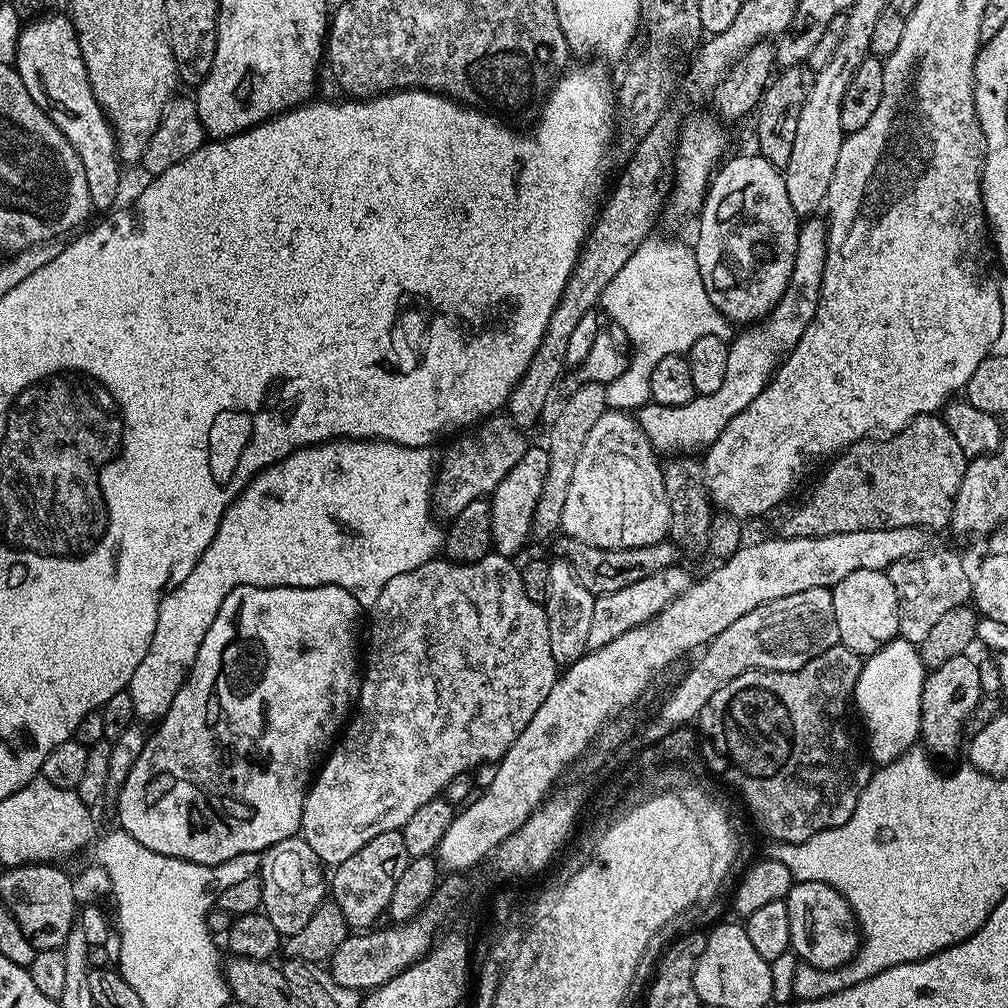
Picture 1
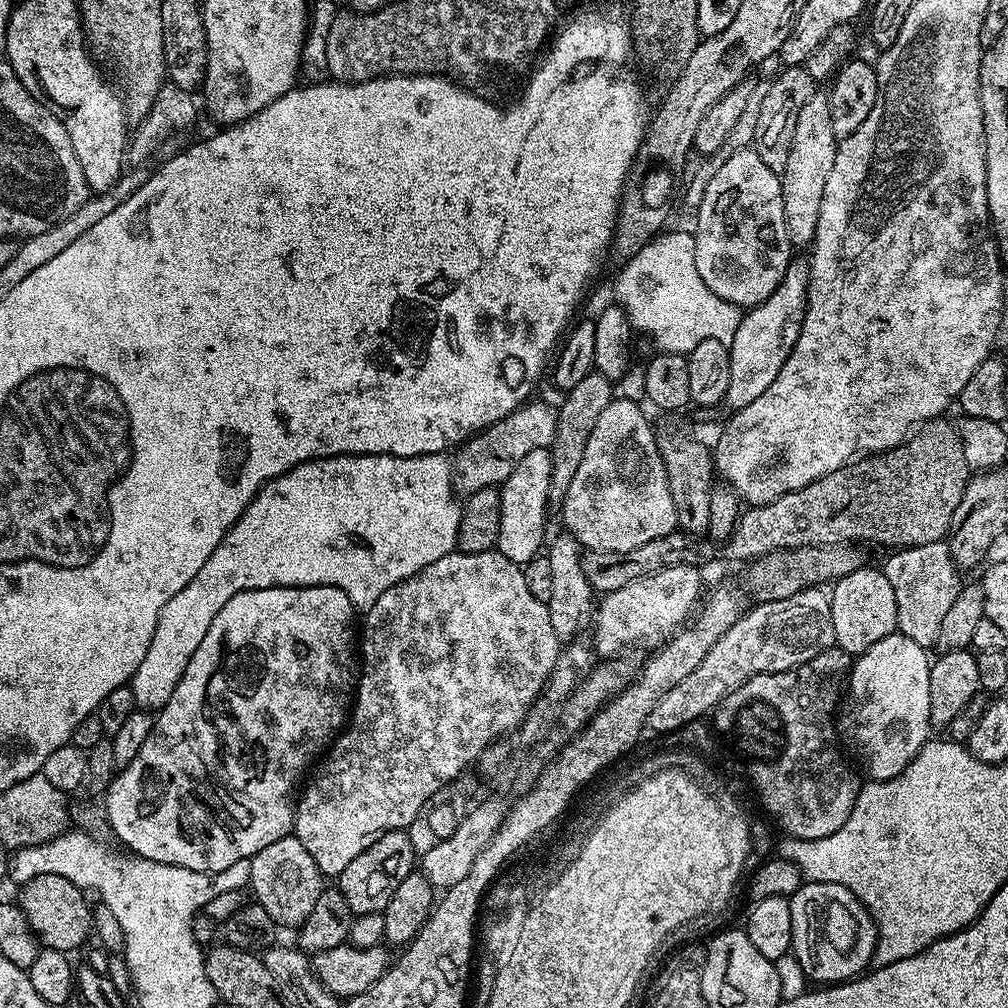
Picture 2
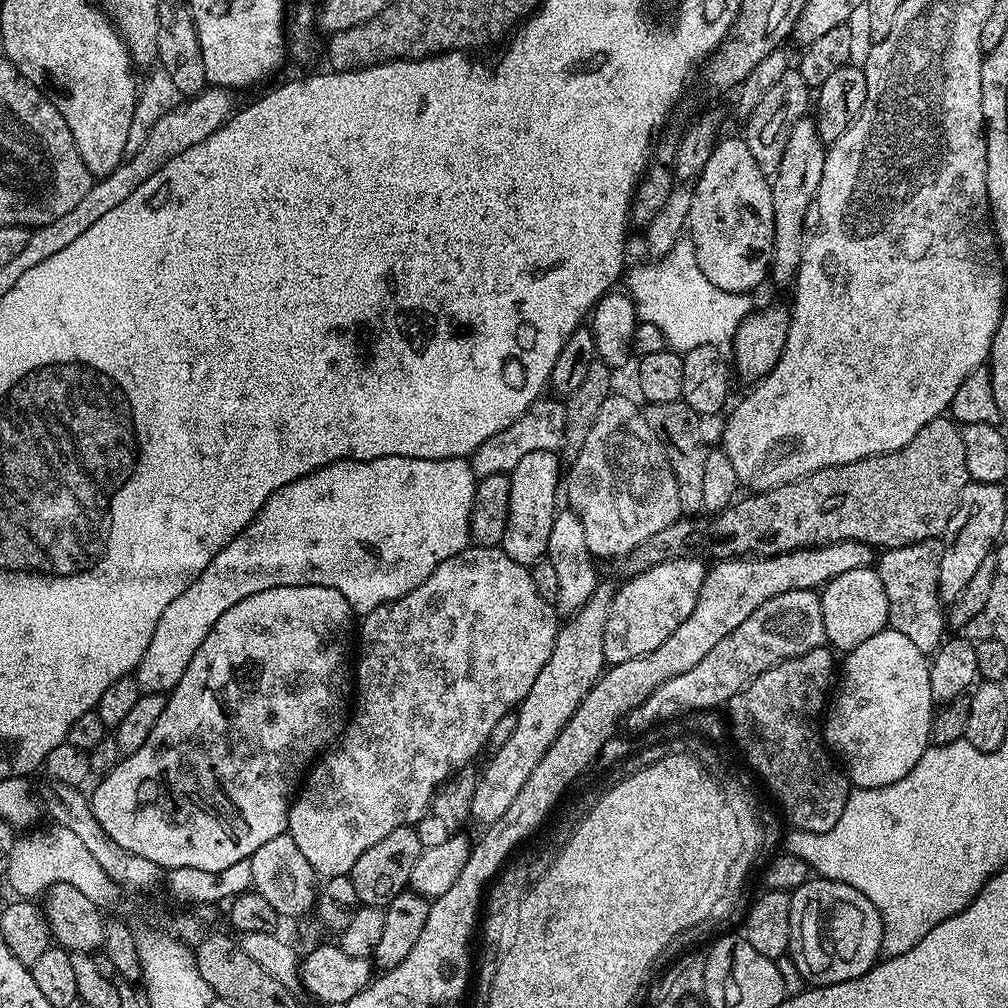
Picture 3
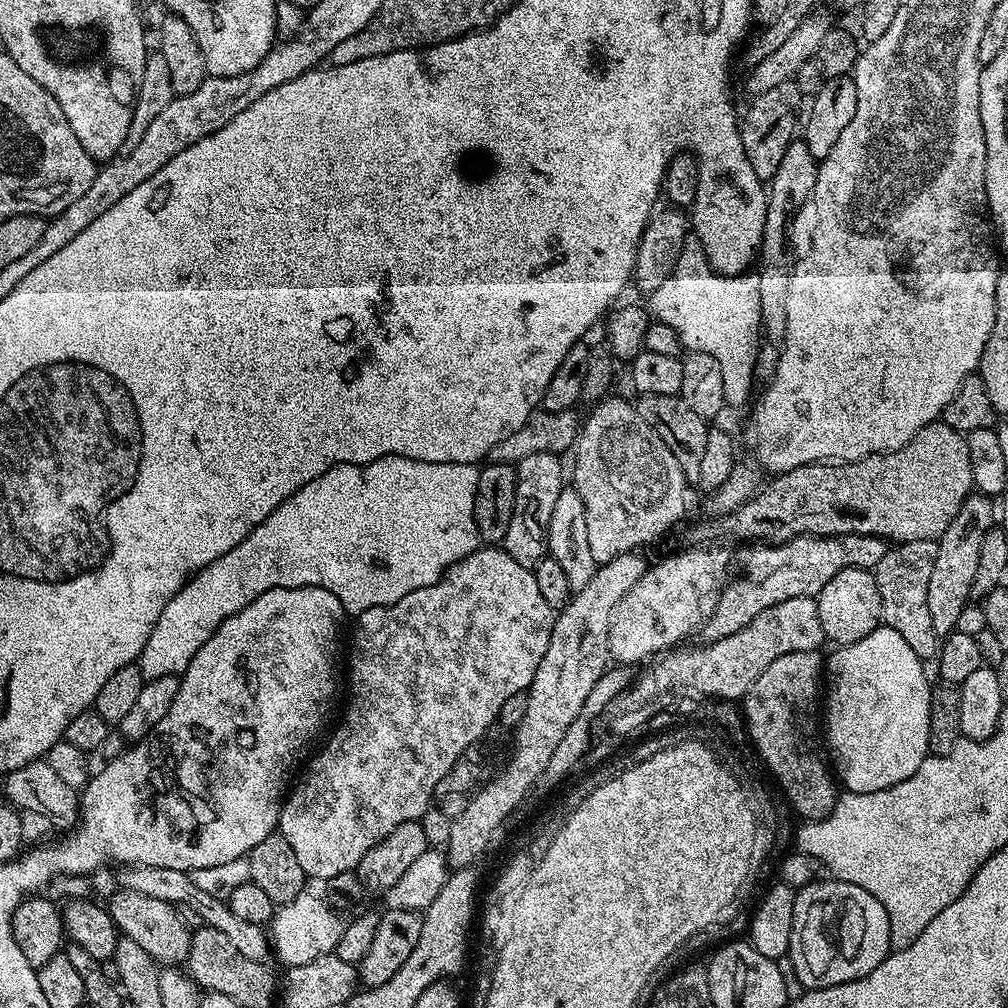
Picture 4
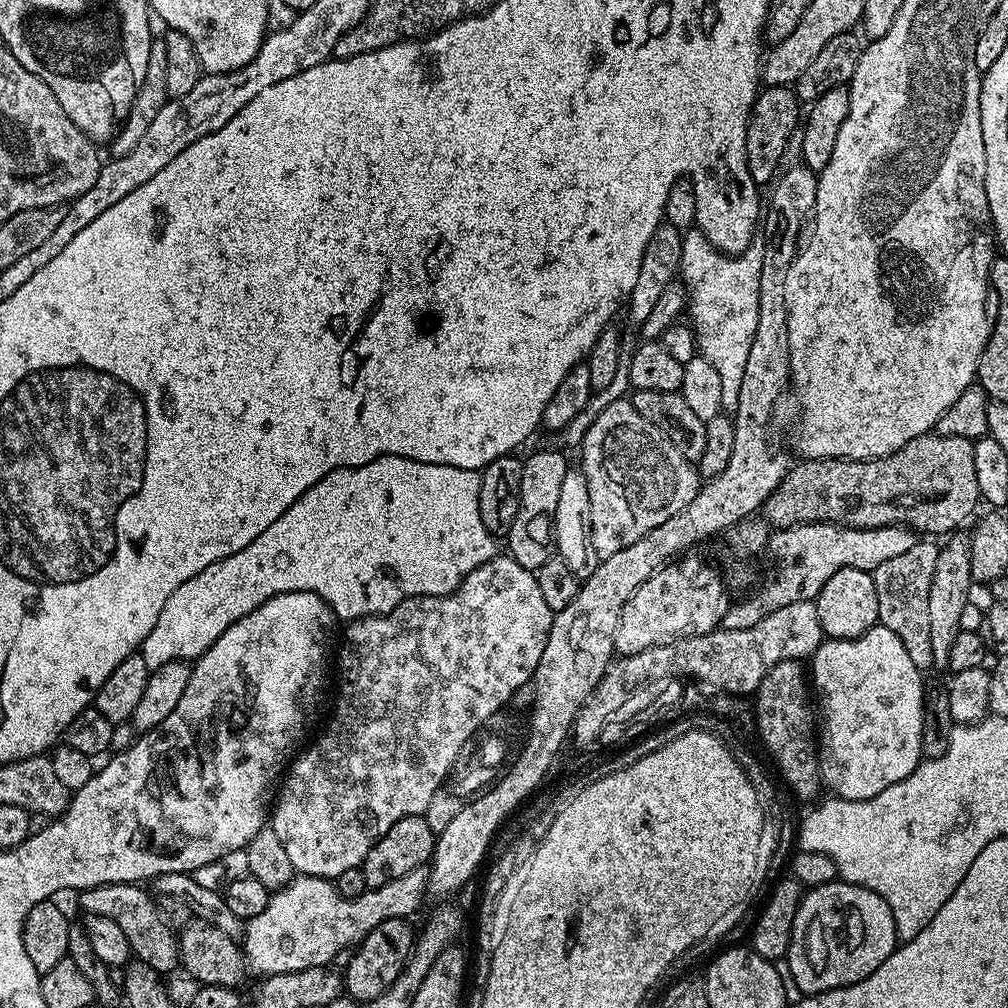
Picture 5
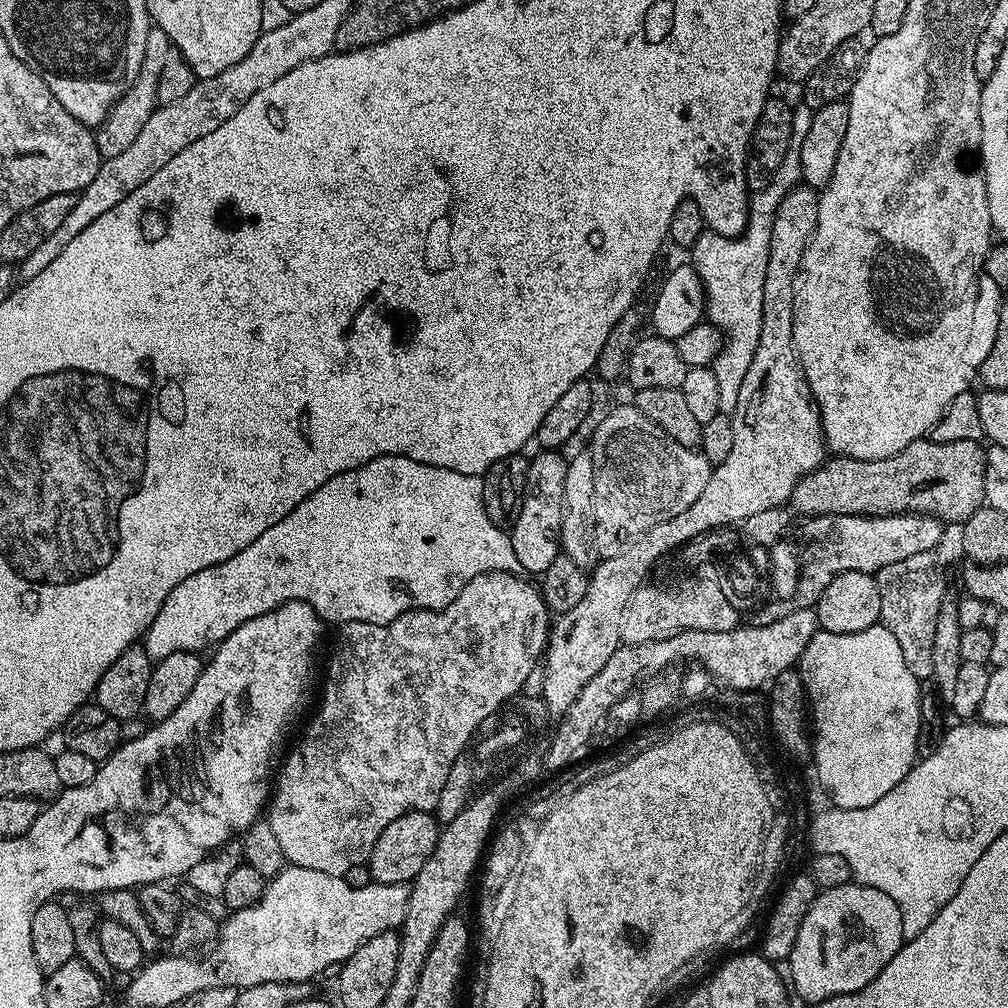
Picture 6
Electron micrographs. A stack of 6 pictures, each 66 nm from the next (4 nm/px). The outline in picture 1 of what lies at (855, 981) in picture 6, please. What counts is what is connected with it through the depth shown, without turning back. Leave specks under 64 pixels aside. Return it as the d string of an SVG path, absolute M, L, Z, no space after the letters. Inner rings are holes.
M801 880L793 883L786 903L790 910L791 951L797 952L803 963L832 972L856 957L862 939L860 926L846 898L838 894L834 886L826 886L826 882Z

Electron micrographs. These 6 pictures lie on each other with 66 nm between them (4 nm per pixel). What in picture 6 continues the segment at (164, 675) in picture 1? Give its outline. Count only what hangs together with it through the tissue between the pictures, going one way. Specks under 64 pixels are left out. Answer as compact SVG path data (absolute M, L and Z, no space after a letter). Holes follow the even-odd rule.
M379 456L354 470L346 470L342 474L330 478L322 486L318 486L318 490L314 490L314 494L310 494L305 500L298 502L298 506L294 506L294 510L290 510L290 514L286 514L286 518L282 518L274 526L270 526L262 534L258 534L258 538L254 538L254 542L250 542L246 546L246 550L234 554L234 558L226 558L226 562L218 562L206 570L198 570L198 574L190 574L190 578L178 582L178 586L174 586L174 590L170 590L166 602L162 602L162 610L158 610L154 622L144 633L142 637L144 648L148 651L148 656L153 662L166 658L166 654L178 654L179 652L200 654L203 653L203 648L209 647L208 649L211 649L221 640L225 640L230 633L238 630L238 626L250 622L250 618L258 618L262 614L273 612L275 608L281 608L283 604L289 604L295 600L309 604L320 615L321 621L328 623L329 620L332 626L349 624L350 622L389 624L397 620L402 614L413 610L439 612L450 602L454 602L454 598L458 598L458 594L462 594L462 588L474 578L487 572L516 574L521 571L518 558L514 554L511 535L507 531L501 530L494 522L490 522L490 518L486 514L482 502L483 489L484 482L481 477L458 474L454 470L446 470L438 466L426 466L422 462L414 462L405 456Z

